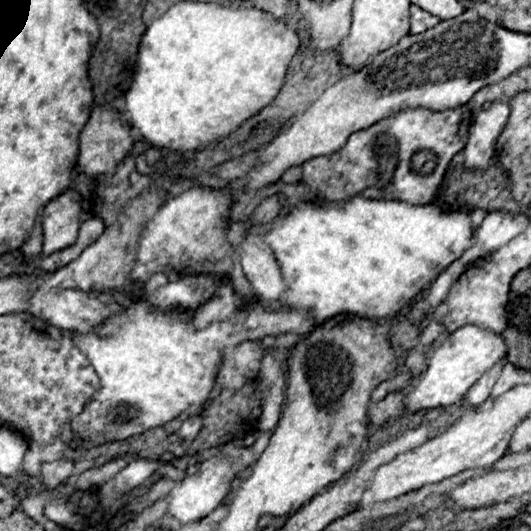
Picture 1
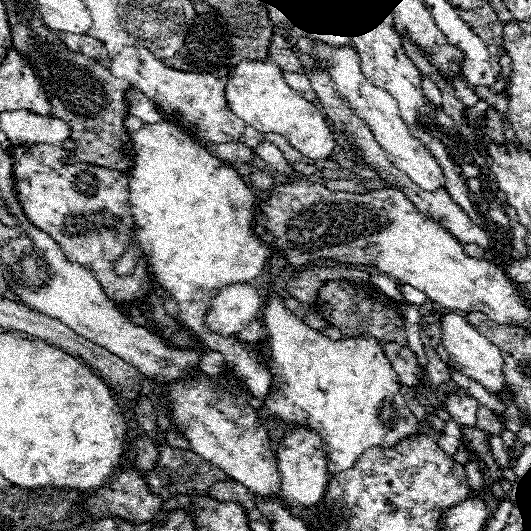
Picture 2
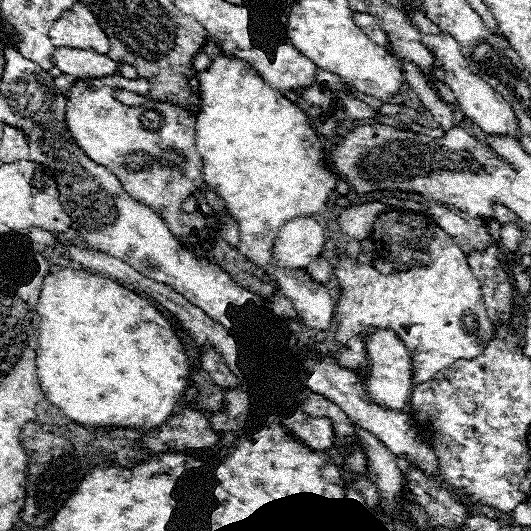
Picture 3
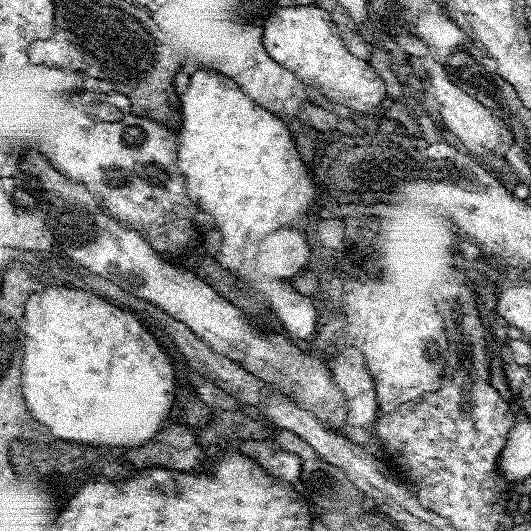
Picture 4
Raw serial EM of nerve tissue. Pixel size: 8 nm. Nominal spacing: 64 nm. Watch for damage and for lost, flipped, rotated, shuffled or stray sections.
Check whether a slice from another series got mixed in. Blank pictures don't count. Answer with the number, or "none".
none

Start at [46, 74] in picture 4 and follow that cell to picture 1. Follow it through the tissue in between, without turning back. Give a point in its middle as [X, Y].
[484, 128]

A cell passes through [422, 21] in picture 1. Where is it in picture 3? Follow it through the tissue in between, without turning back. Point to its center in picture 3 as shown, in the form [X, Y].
[15, 145]

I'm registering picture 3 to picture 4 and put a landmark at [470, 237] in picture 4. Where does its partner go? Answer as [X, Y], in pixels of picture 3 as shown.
[508, 206]

